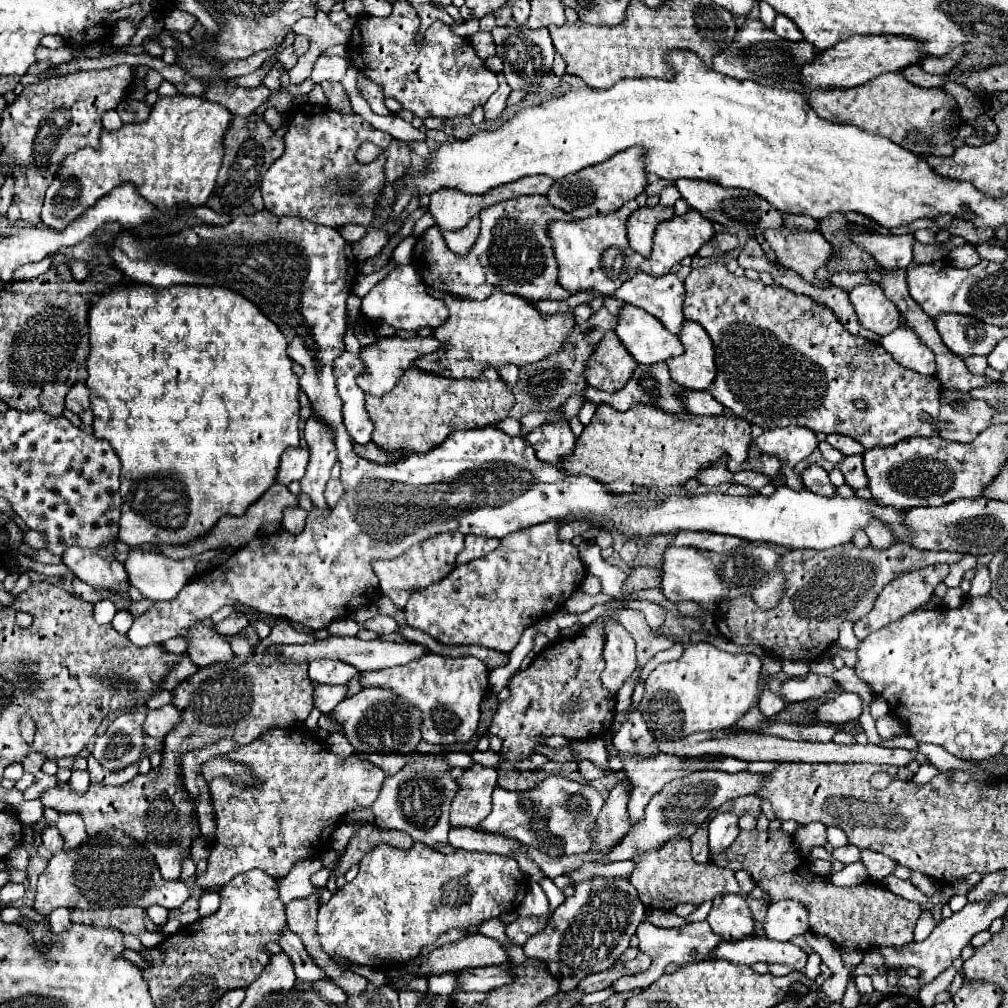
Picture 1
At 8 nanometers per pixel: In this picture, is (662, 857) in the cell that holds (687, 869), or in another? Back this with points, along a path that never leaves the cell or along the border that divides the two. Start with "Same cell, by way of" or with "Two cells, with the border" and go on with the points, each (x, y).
Same cell, by way of (674, 871), (671, 861)

